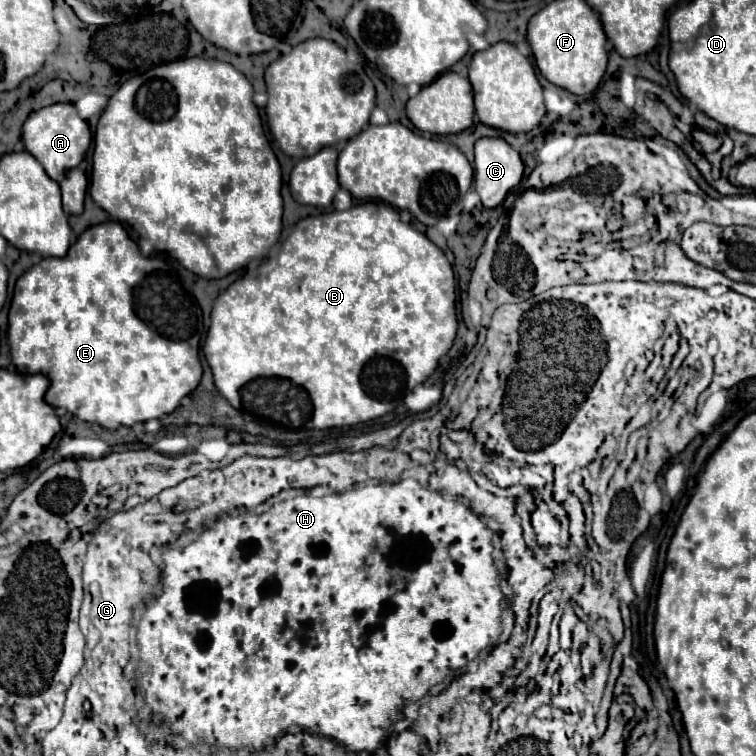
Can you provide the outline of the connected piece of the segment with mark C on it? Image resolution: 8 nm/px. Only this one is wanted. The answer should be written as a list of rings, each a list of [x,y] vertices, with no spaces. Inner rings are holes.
[[[480,138],[474,144],[474,188],[482,198],[482,204],[486,208],[496,208],[498,204],[502,204],[502,200],[506,198],[506,194],[520,184],[522,176],[524,176],[524,164],[520,154],[502,138]]]

